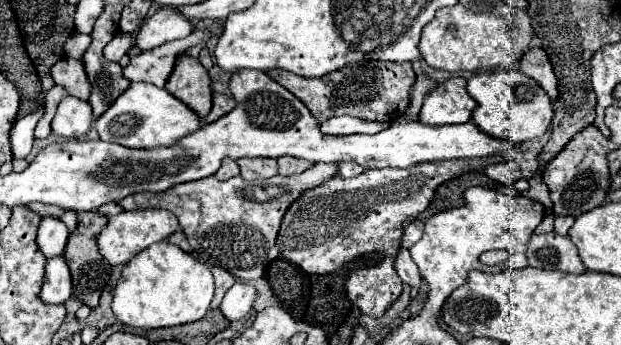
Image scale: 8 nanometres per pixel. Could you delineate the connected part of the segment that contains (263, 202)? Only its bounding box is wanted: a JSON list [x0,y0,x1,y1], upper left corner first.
[119,163,339,279]

